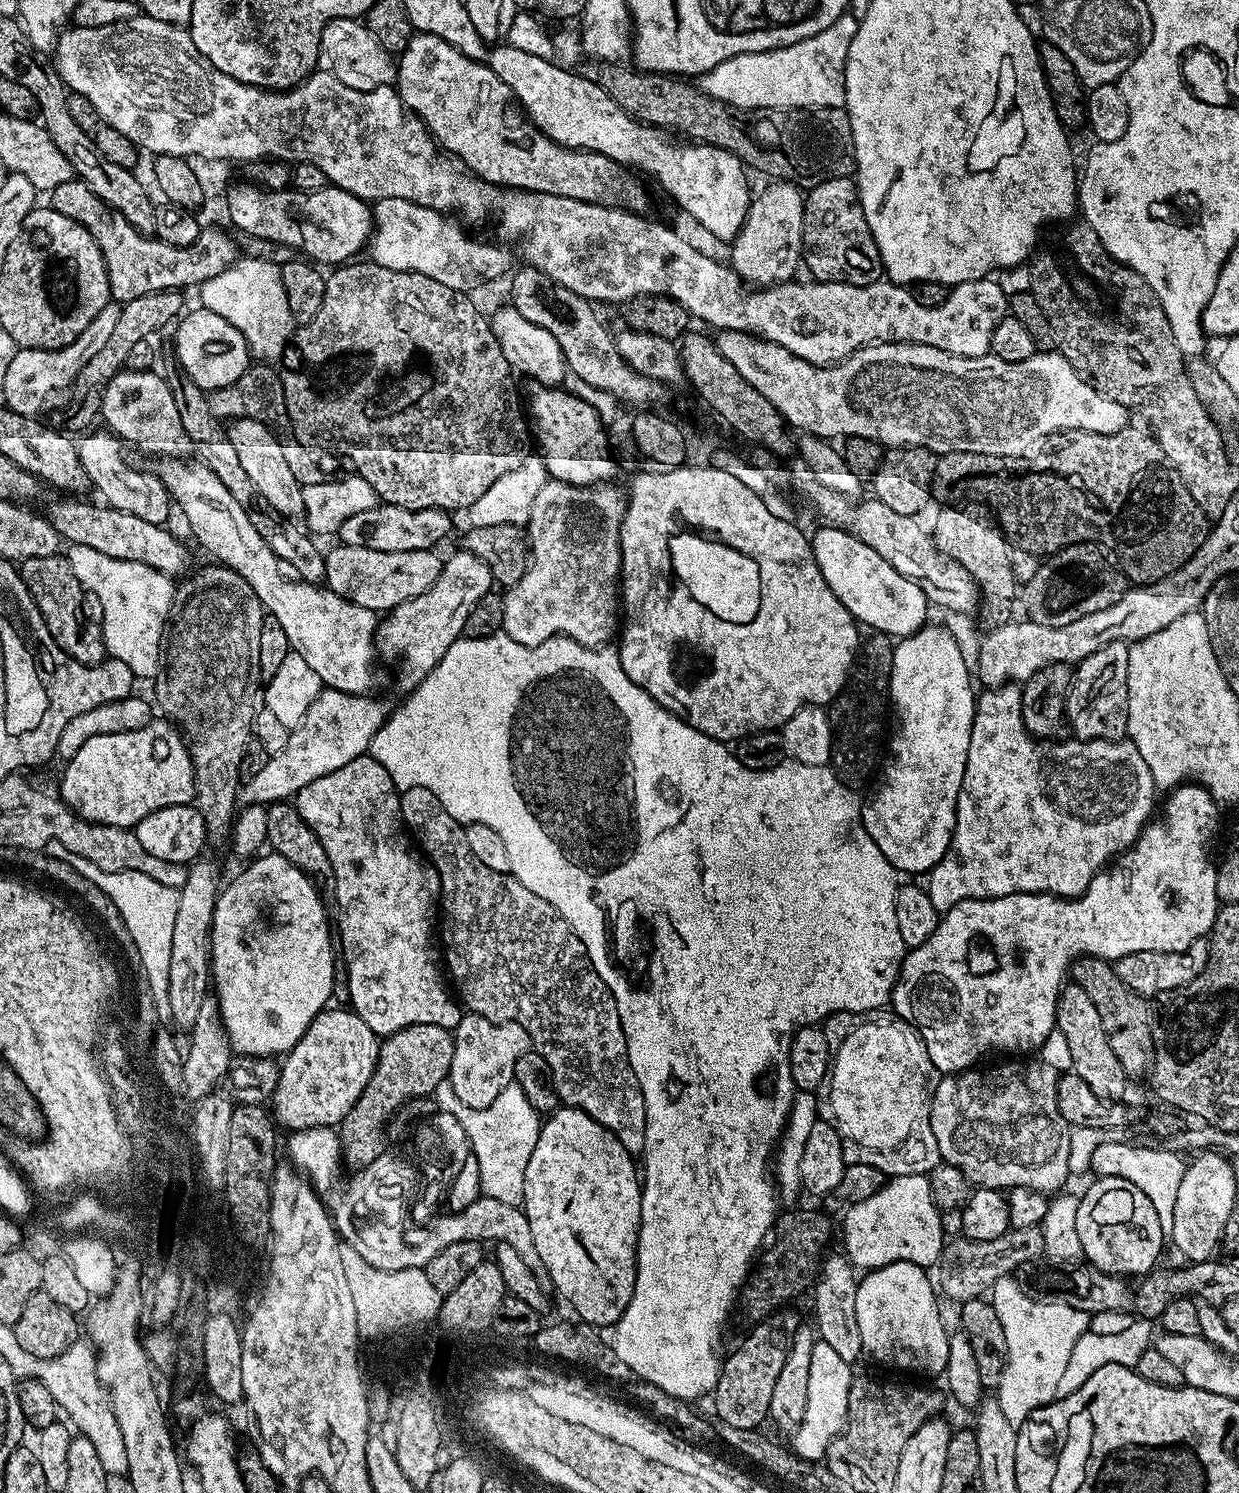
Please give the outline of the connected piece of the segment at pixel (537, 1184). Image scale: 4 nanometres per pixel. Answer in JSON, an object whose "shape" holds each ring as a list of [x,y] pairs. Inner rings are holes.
{"shape":[[[561,1106],[541,1123],[538,1134],[538,1146],[534,1146],[534,1154],[530,1154],[530,1162],[526,1166],[526,1190],[524,1191],[523,1210],[530,1222],[530,1234],[534,1234],[534,1246],[538,1249],[538,1258],[548,1271],[550,1284],[560,1291],[560,1296],[588,1324],[608,1324],[615,1326],[621,1314],[632,1300],[634,1282],[636,1281],[636,1239],[640,1233],[640,1193],[642,1180],[638,1175],[638,1164],[633,1153],[628,1152],[622,1142],[614,1134],[610,1134],[601,1124],[594,1122],[582,1110]]]}

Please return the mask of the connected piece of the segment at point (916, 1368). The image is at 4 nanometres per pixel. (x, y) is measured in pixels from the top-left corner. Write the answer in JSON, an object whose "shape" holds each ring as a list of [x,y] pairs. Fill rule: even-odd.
{"shape":[[[894,1262],[890,1266],[871,1269],[868,1276],[859,1281],[854,1298],[854,1314],[858,1314],[858,1334],[862,1334],[862,1346],[867,1355],[872,1355],[880,1364],[889,1364],[892,1368],[901,1368],[904,1372],[921,1372],[924,1376],[943,1377],[947,1370],[947,1358],[950,1346],[949,1330],[944,1329],[944,1320],[940,1317],[940,1304],[936,1301],[937,1289],[934,1280],[928,1277],[925,1269],[914,1262]]]}

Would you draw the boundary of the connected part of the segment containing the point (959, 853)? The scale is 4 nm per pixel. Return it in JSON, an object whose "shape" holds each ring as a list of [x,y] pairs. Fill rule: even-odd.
{"shape":[[[1009,682],[1001,684],[999,688],[981,691],[976,697],[976,713],[970,730],[970,750],[966,754],[966,774],[962,774],[962,786],[958,790],[952,841],[946,854],[926,876],[928,880],[926,891],[930,902],[934,902],[934,906],[942,914],[950,911],[955,904],[963,900],[986,900],[994,896],[1009,896],[1015,892],[1046,892],[1050,896],[1065,898],[1081,896],[1088,889],[1097,872],[1101,871],[1113,858],[1127,852],[1143,832],[1144,825],[1153,819],[1154,809],[1157,807],[1158,789],[1150,774],[1150,766],[1146,766],[1146,758],[1138,754],[1138,746],[1134,746],[1131,739],[1077,740],[1067,738],[1068,740],[1057,739],[1053,742],[1048,738],[1032,736],[1022,722],[1021,691],[1019,683]]]}

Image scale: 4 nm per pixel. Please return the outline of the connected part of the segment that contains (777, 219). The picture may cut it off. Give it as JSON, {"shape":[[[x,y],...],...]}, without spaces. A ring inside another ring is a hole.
{"shape":[[[772,182],[769,188],[764,188],[753,195],[752,202],[748,206],[746,222],[742,230],[731,241],[732,260],[730,266],[739,274],[741,280],[748,286],[771,286],[791,281],[792,276],[802,264],[804,254],[804,197],[805,193],[795,184],[787,182]]]}

